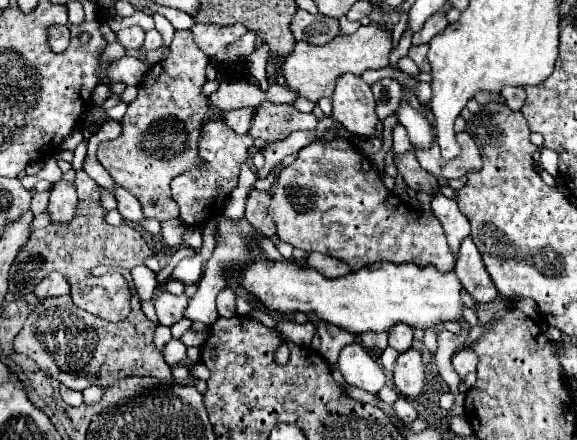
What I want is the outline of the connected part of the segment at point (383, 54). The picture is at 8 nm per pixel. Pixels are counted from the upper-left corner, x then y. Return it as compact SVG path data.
M360 27L356 33L346 35L346 37L336 37L330 43L316 47L310 45L306 41L296 41L294 51L288 53L284 57L284 61L280 63L282 67L282 77L284 77L284 87L292 89L298 93L298 97L304 97L312 103L318 103L318 99L322 97L330 97L332 95L332 87L334 81L344 75L344 73L352 73L352 75L362 75L366 69L380 69L388 65L388 55L392 49L392 37L390 31L384 31L380 27Z

